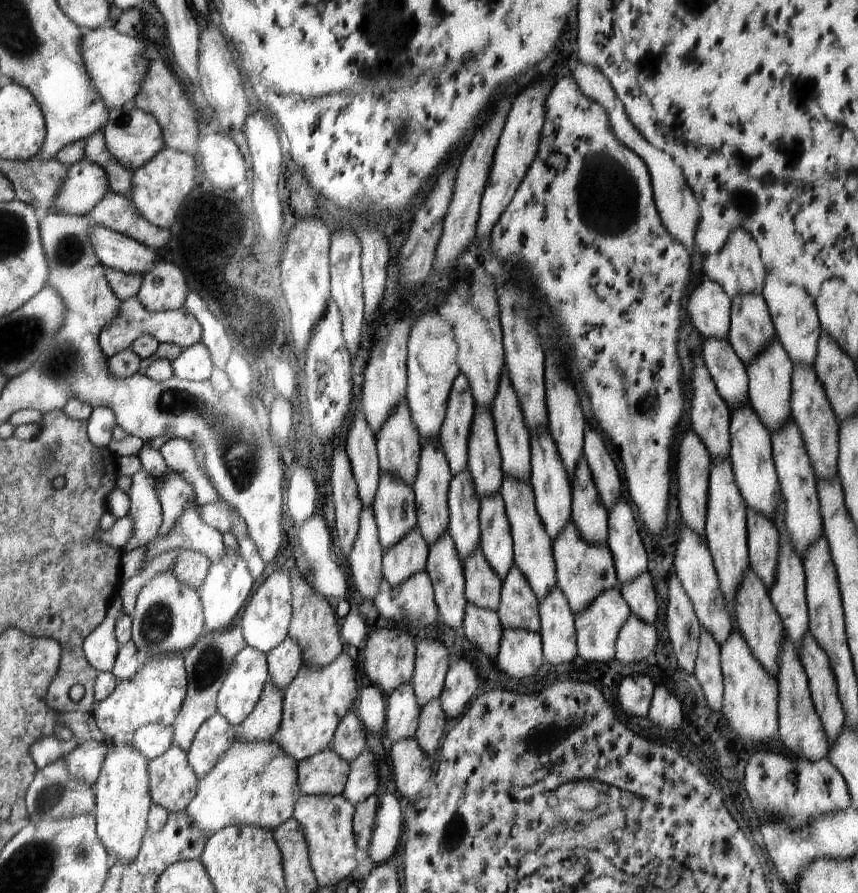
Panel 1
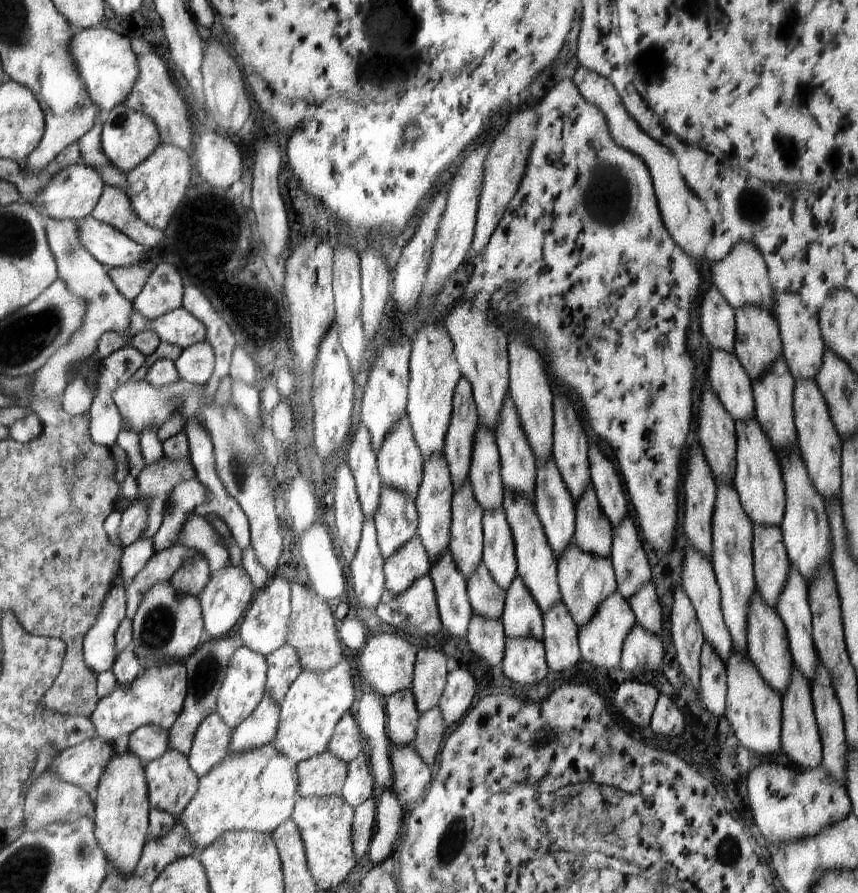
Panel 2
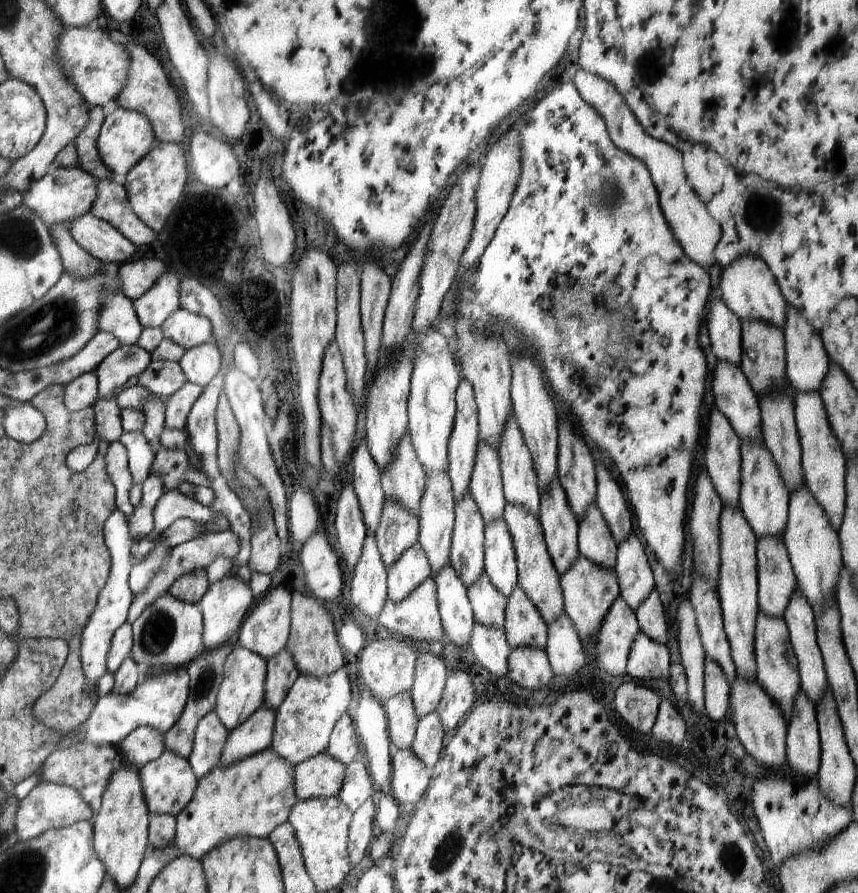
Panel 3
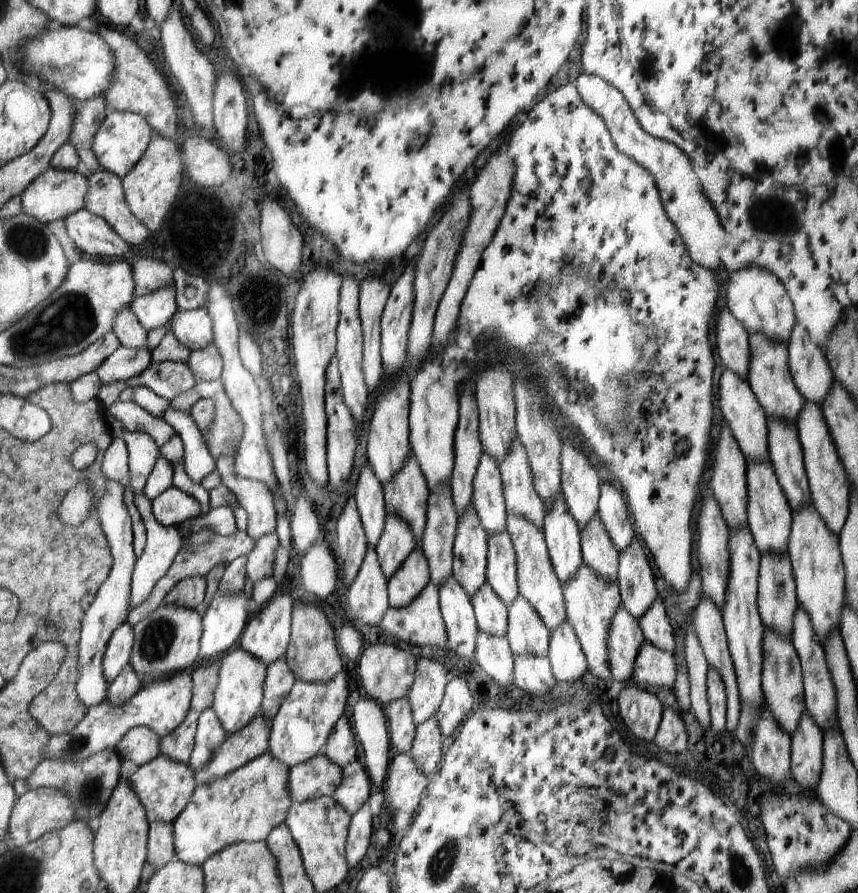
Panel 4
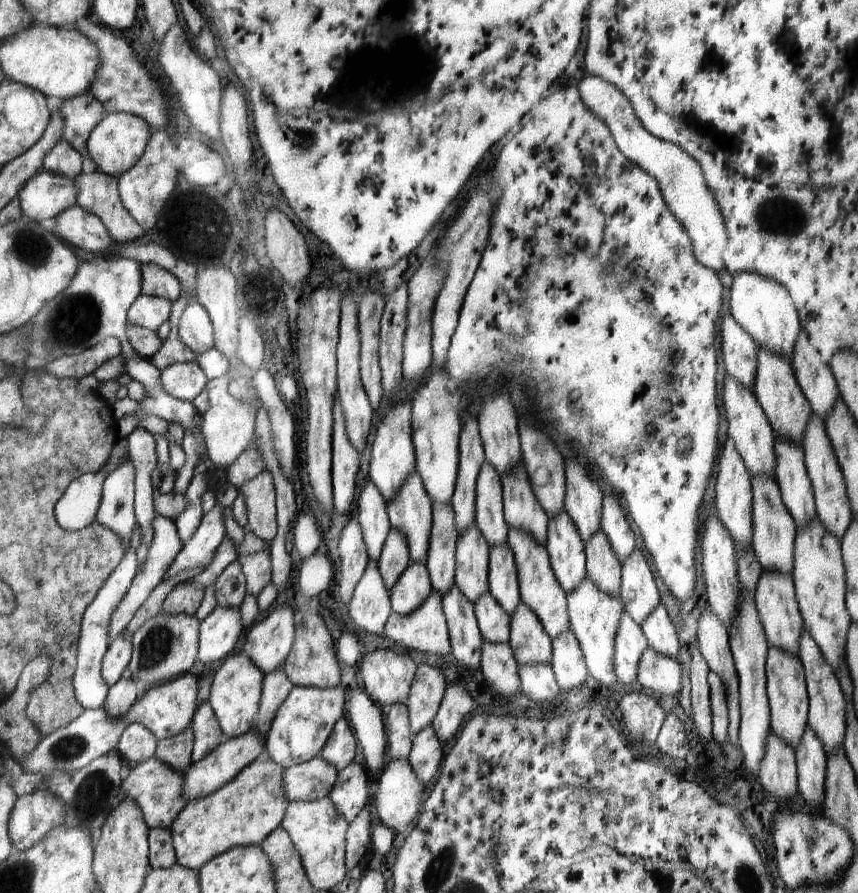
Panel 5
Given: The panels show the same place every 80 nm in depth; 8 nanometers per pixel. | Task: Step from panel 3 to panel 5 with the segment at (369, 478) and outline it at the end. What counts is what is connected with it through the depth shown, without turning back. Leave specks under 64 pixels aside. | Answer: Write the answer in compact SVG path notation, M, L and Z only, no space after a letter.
M370 480L362 488L356 504L358 504L357 517L362 529L369 562L377 564L384 539L391 529L385 498L380 494L376 484Z

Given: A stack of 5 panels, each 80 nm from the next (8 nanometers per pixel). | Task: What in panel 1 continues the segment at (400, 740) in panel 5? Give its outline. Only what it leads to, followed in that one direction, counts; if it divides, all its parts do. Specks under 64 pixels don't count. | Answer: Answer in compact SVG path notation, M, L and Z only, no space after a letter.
M412 684L398 686L388 694L386 704L386 723L384 734L392 743L414 738L418 726L421 708L416 702Z

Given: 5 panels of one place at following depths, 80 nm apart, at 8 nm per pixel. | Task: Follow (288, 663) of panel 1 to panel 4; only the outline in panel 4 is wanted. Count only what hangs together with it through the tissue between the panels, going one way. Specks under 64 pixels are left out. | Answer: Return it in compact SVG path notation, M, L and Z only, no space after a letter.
M284 656L269 666L265 682L265 700L262 701L262 716L270 722L281 708L282 701L292 692L295 676Z

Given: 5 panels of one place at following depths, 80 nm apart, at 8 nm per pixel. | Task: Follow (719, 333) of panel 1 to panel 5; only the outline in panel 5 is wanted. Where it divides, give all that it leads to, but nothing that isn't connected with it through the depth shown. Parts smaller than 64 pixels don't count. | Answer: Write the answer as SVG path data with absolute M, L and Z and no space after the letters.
M729 312L722 317L720 336L724 366L728 376L752 391L756 378L759 346Z

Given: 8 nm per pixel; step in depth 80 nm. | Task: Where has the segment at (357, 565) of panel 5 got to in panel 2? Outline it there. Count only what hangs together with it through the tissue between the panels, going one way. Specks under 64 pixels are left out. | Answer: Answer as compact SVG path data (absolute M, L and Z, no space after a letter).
M345 456L344 461L340 462L338 468L336 468L336 476L334 476L332 483L336 487L334 488L334 502L332 502L336 512L336 522L334 524L336 525L336 534L338 534L339 540L336 544L339 545L340 552L346 562L350 563L354 560L354 556L356 556L356 550L358 550L362 538L365 518L357 496L355 481Z

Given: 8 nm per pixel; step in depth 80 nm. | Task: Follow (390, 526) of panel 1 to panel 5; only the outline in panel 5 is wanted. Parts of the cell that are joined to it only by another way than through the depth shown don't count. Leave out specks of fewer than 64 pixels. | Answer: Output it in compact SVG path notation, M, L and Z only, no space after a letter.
M391 526L384 539L377 567L382 575L385 587L390 590L397 578L406 570L411 558L408 545L402 531Z

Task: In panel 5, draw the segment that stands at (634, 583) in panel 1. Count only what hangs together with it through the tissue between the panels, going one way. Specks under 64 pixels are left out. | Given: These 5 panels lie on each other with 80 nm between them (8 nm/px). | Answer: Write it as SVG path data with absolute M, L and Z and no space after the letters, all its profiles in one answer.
M658 603L657 607L639 625L650 647L658 654L678 660L679 638L662 603Z

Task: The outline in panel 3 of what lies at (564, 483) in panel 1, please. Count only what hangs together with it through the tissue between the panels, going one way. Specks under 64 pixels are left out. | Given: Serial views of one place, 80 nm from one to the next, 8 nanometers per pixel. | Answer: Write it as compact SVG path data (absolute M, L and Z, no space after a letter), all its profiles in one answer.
M558 478L550 482L548 492L541 496L539 524L552 558L554 568L560 576L572 568L576 558L580 558L578 549L578 524L566 492Z

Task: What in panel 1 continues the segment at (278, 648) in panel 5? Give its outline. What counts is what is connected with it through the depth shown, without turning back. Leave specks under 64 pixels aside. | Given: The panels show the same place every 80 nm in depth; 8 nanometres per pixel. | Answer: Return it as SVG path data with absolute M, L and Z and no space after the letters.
M274 572L250 598L239 626L245 642L254 650L269 654L286 640L290 624L290 580L284 572Z

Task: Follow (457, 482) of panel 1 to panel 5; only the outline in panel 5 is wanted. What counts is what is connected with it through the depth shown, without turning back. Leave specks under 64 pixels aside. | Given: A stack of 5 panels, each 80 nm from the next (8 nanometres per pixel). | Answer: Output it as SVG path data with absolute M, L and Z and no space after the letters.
M476 520L459 534L455 556L455 585L472 604L489 590L490 547L477 527Z

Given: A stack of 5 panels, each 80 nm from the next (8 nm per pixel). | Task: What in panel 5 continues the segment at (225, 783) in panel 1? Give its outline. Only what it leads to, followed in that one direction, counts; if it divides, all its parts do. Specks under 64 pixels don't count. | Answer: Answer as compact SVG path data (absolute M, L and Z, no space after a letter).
M262 756L213 793L188 800L184 811L171 826L177 863L199 871L227 850L261 845L281 826L290 800L283 782L285 768L269 756Z

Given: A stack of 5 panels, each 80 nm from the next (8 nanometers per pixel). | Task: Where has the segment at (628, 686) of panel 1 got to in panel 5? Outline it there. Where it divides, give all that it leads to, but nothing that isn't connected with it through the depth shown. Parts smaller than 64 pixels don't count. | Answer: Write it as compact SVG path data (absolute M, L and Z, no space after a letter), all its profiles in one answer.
M628 689L623 695L619 707L624 716L626 728L628 728L632 738L634 738L636 742L646 742L646 744L654 746L666 718L666 714L664 714L665 710L662 710L660 706L662 705L658 698L646 695L641 691L634 692Z

